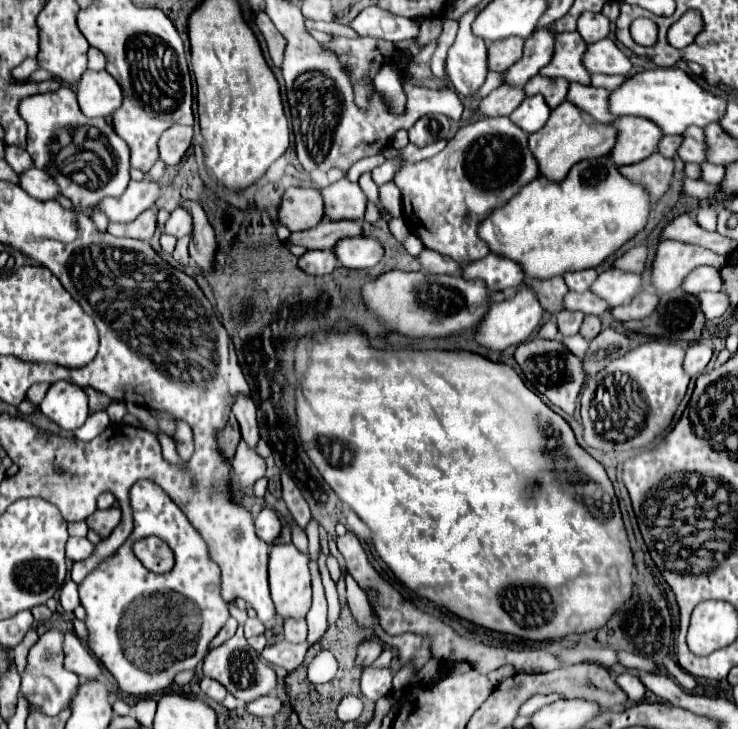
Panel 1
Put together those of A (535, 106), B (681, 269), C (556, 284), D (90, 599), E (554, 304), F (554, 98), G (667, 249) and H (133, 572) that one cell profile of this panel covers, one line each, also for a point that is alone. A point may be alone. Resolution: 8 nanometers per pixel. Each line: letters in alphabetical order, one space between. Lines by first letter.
A
B G
C E
D H
F

